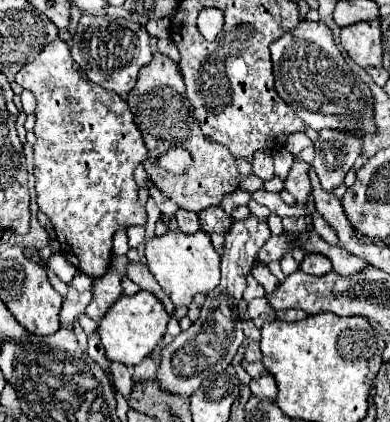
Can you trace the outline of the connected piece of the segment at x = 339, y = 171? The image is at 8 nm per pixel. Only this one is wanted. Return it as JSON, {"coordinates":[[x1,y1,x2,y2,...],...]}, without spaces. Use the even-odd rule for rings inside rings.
{"coordinates":[[319,130,319,138,313,142,313,146,313,168,321,180,323,190,333,192,361,156,363,136,351,134,347,130]]}

